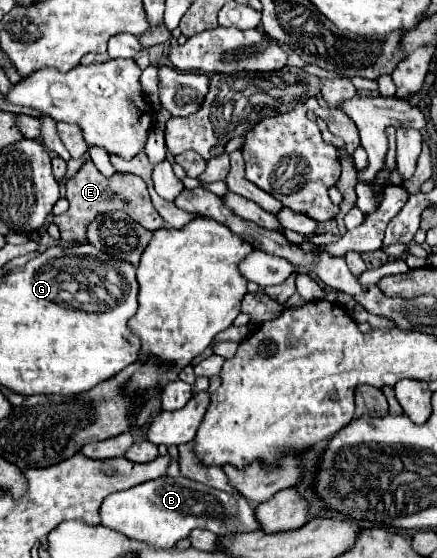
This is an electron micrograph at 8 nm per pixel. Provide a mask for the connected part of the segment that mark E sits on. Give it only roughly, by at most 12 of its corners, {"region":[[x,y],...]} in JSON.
{"region":[[87,159],[55,217],[67,245],[85,243],[99,213],[123,209],[149,231],[165,227],[141,177],[105,177]]}

